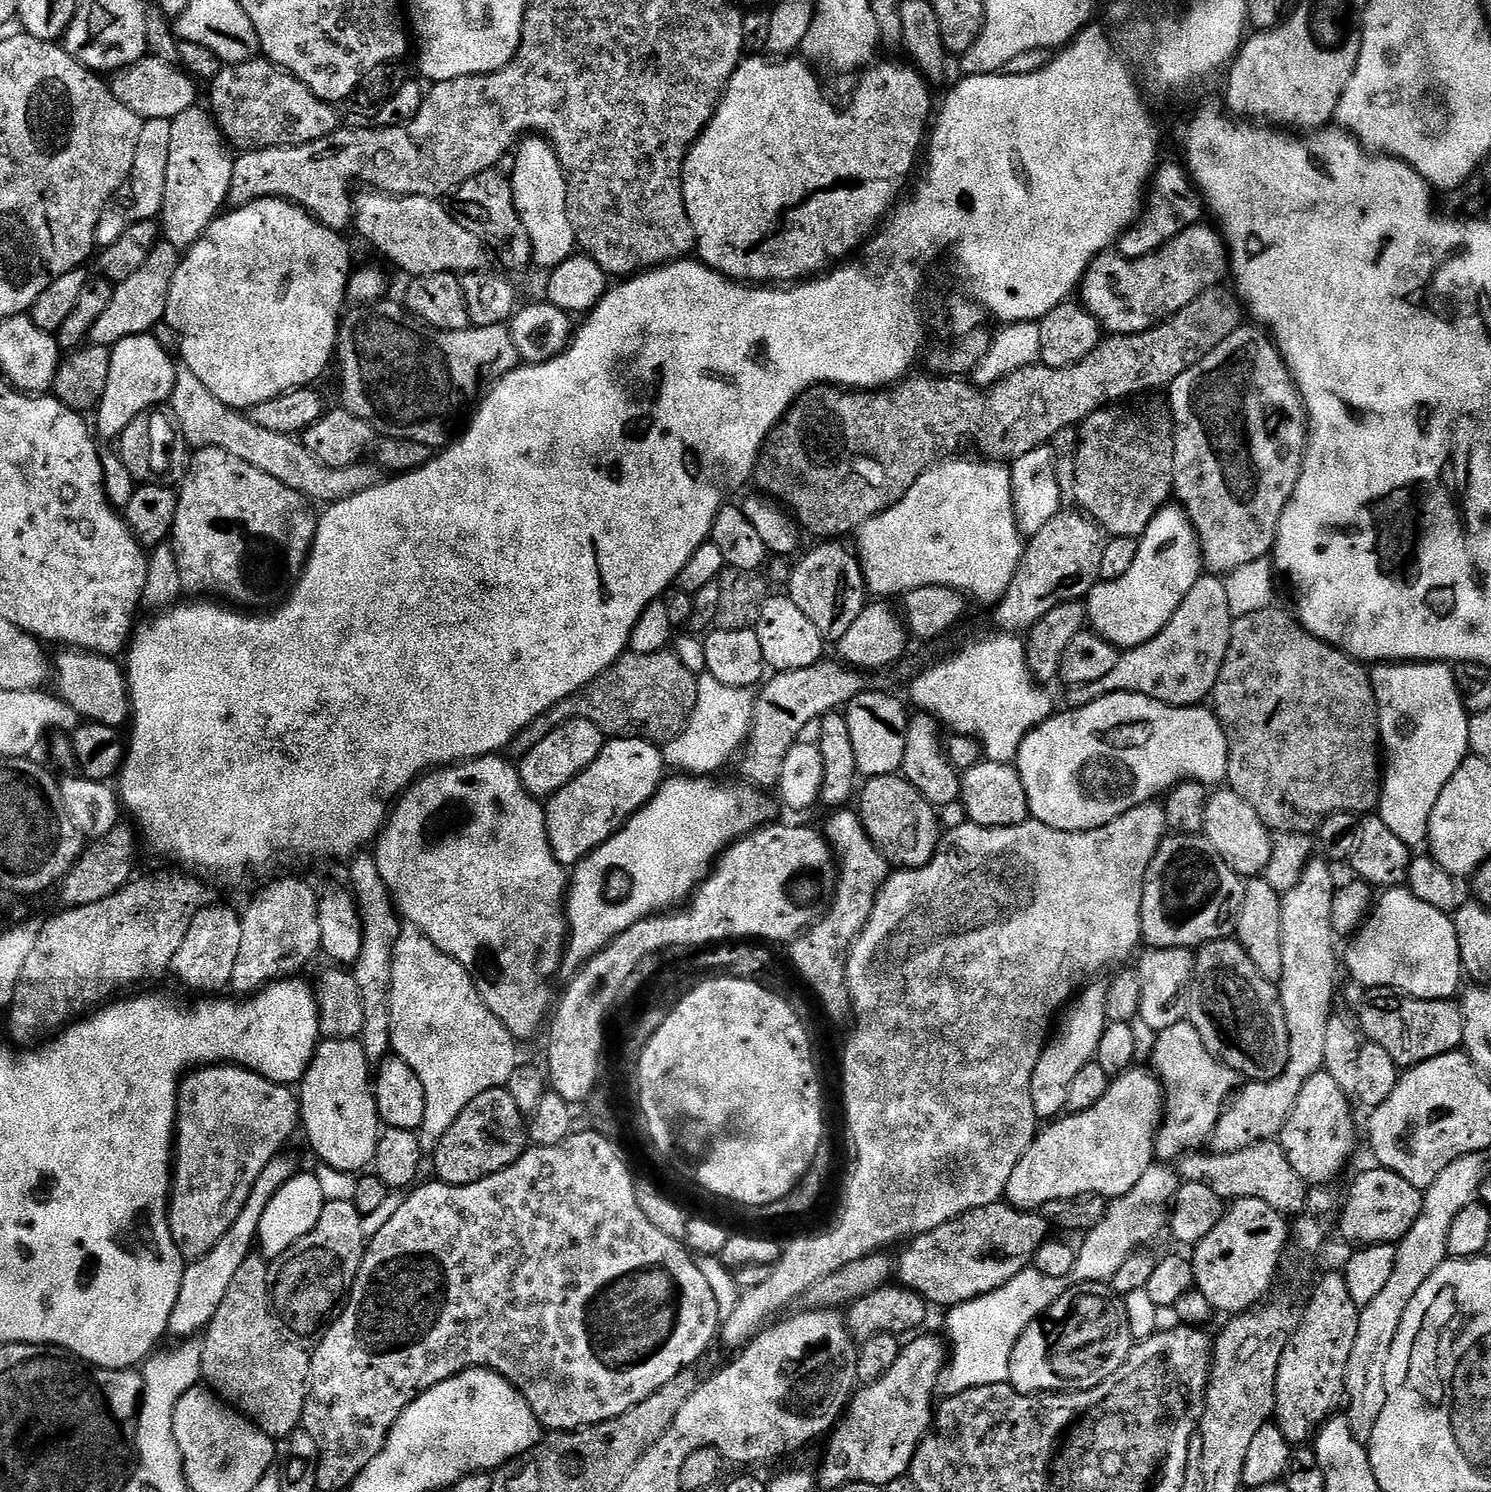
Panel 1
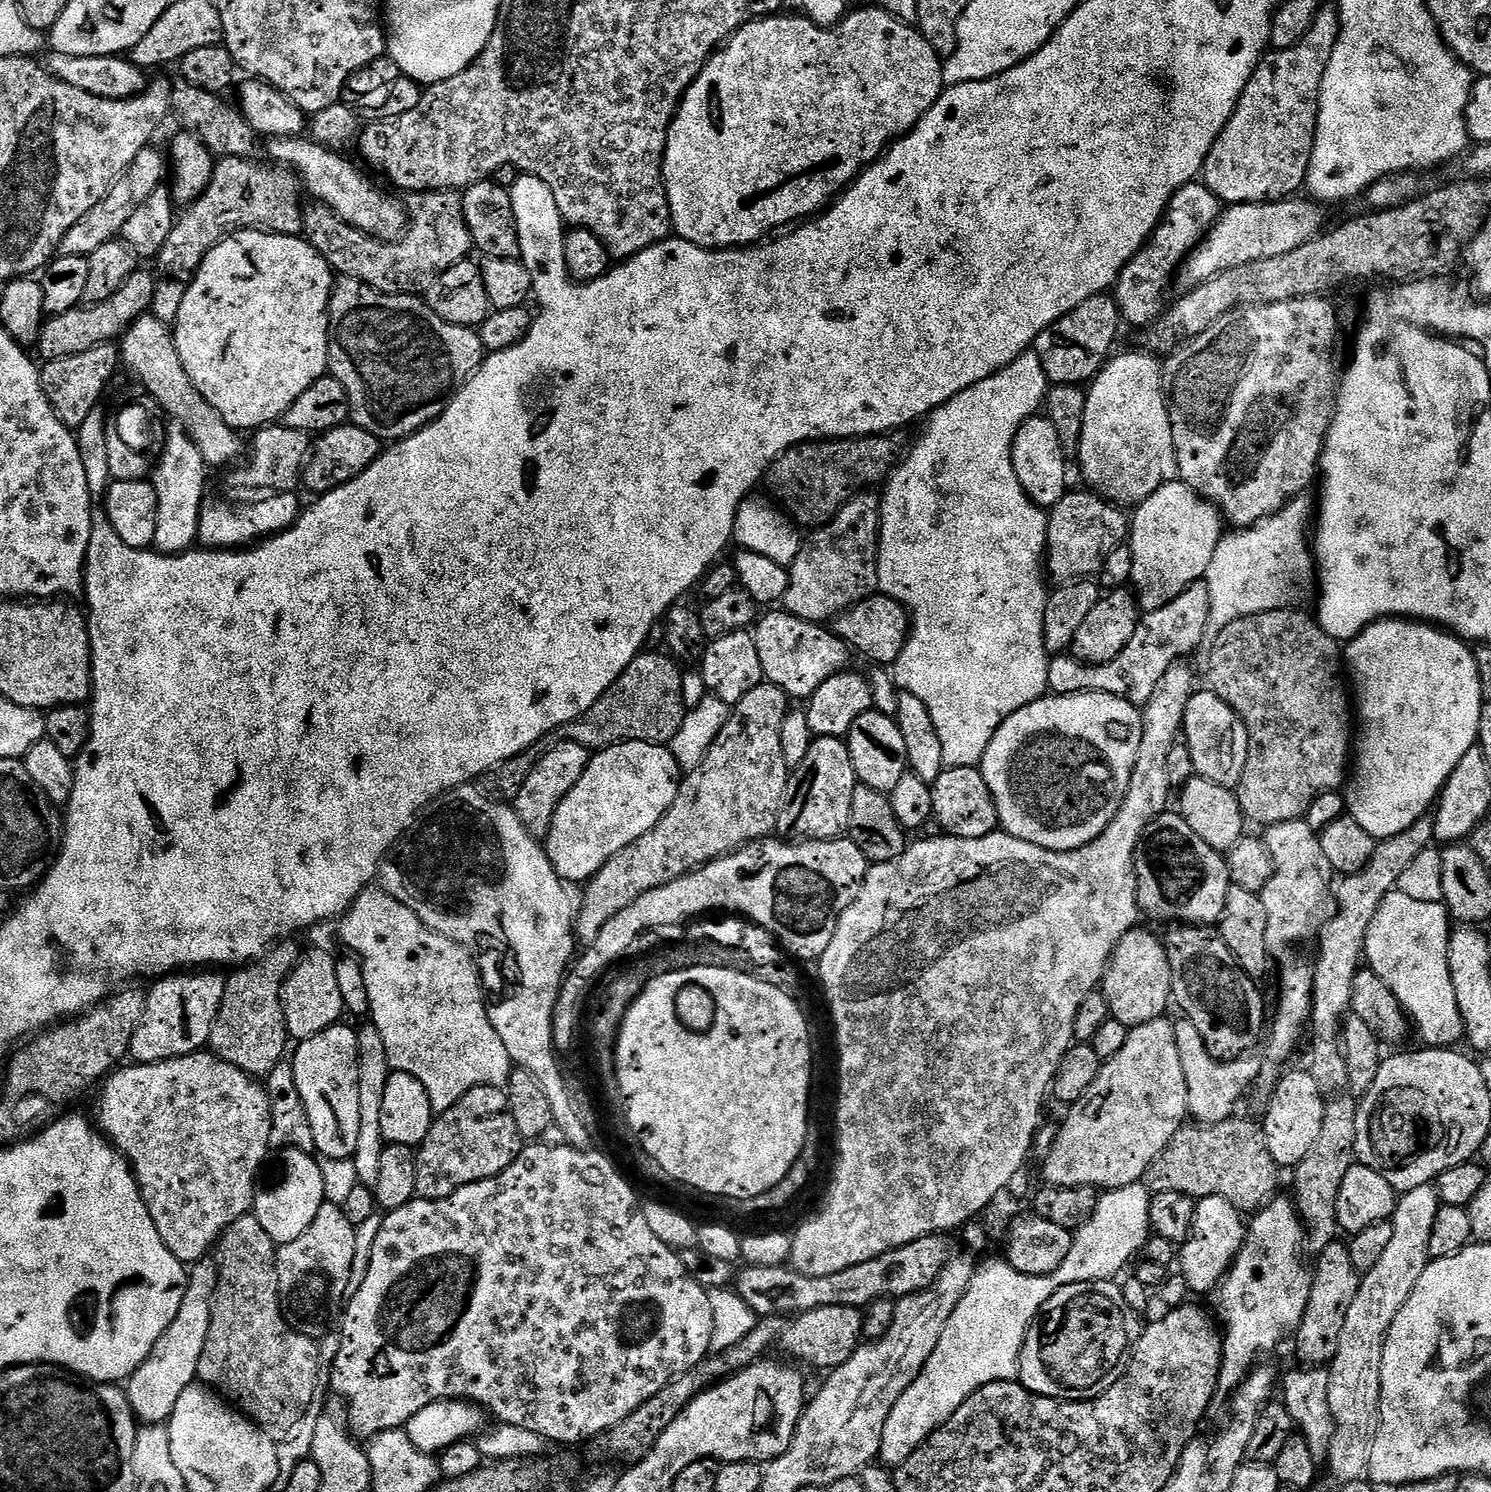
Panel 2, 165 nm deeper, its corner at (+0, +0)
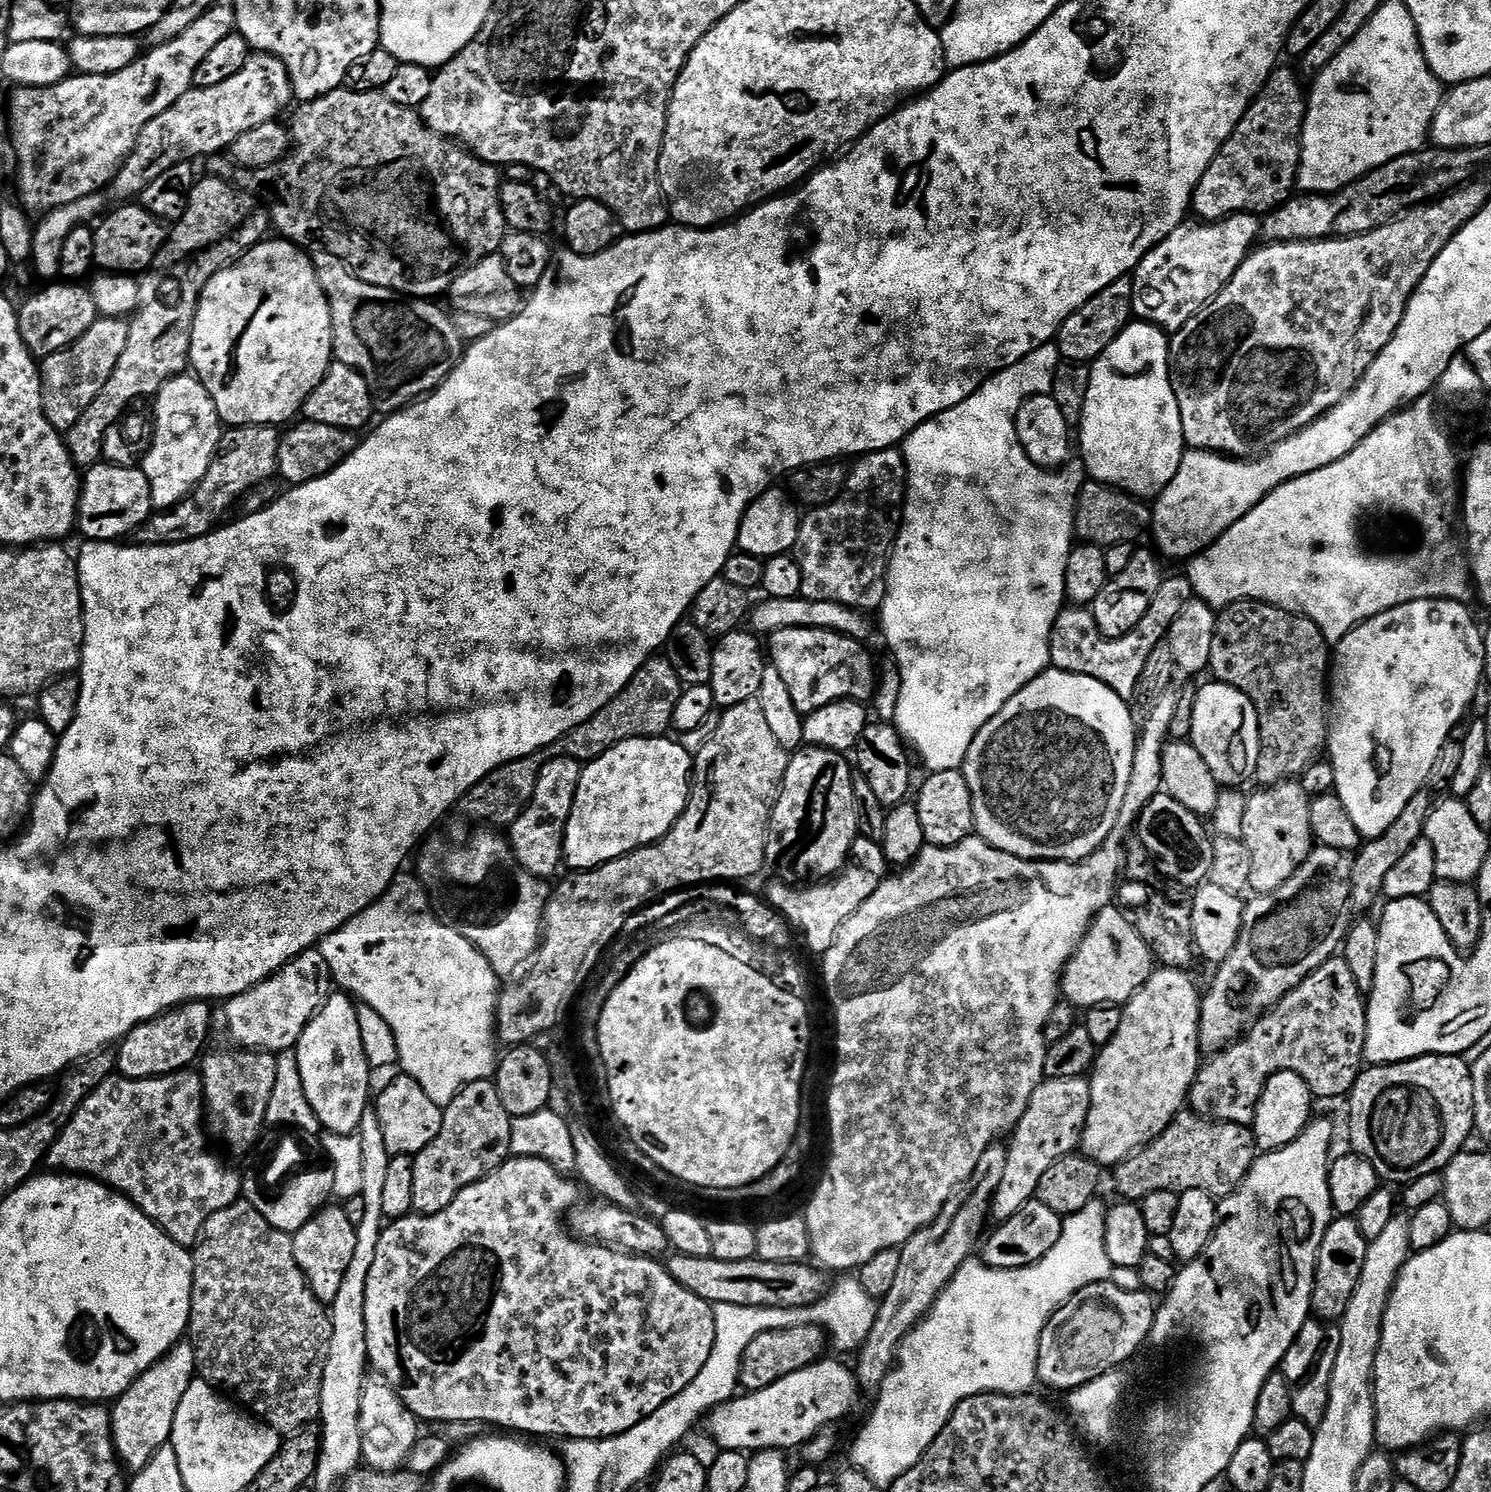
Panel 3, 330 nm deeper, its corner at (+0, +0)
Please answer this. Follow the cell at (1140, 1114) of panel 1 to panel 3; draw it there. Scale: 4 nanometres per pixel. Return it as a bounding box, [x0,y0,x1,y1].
[1080,967,1202,1166]

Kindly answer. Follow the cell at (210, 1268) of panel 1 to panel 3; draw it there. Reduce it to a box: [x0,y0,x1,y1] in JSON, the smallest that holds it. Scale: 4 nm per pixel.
[111,1343,197,1473]

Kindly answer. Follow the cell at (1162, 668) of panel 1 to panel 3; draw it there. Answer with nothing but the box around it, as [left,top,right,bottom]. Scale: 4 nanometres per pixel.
[1050,575,1193,701]

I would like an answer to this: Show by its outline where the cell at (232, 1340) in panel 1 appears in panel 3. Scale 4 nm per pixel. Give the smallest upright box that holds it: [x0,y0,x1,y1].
[187,1199,332,1434]

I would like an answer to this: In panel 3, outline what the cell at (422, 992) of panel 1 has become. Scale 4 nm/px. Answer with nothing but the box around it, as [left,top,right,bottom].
[318,874,501,1108]

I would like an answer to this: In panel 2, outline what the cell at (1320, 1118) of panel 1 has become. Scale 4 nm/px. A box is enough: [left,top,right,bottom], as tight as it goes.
[1262,1071,1326,1166]

